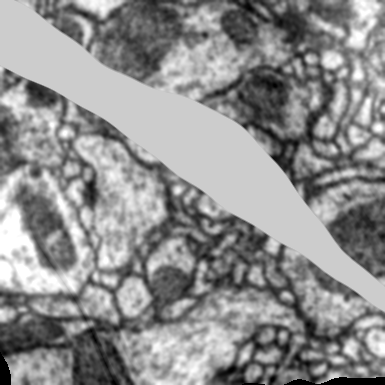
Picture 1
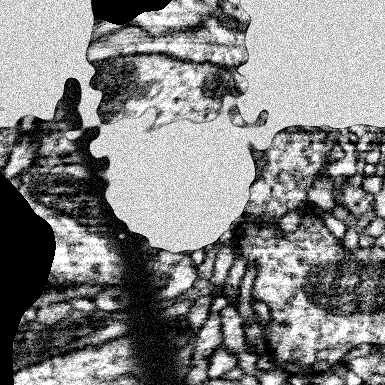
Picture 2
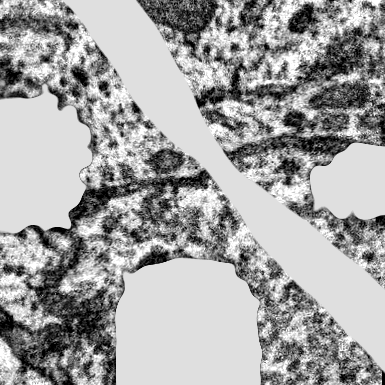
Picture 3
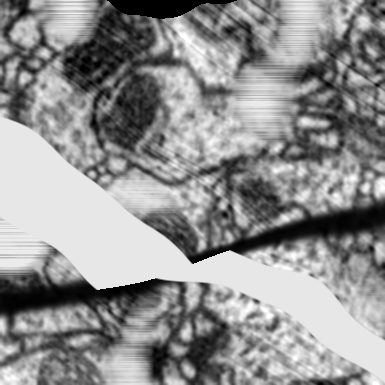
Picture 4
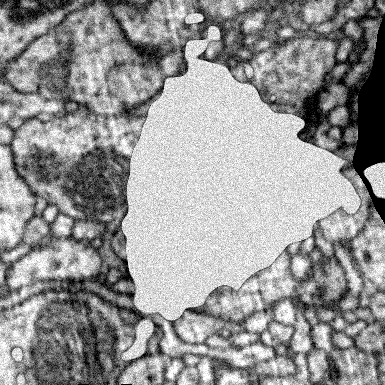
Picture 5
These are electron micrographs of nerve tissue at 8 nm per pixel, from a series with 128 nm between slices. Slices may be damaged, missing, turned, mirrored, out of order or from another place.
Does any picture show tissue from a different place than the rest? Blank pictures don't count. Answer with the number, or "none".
3

